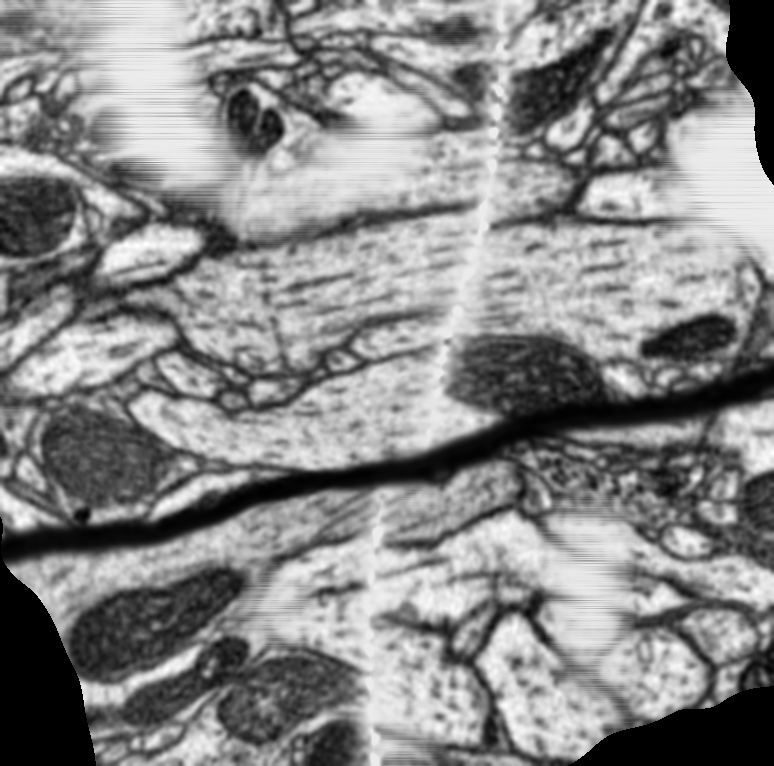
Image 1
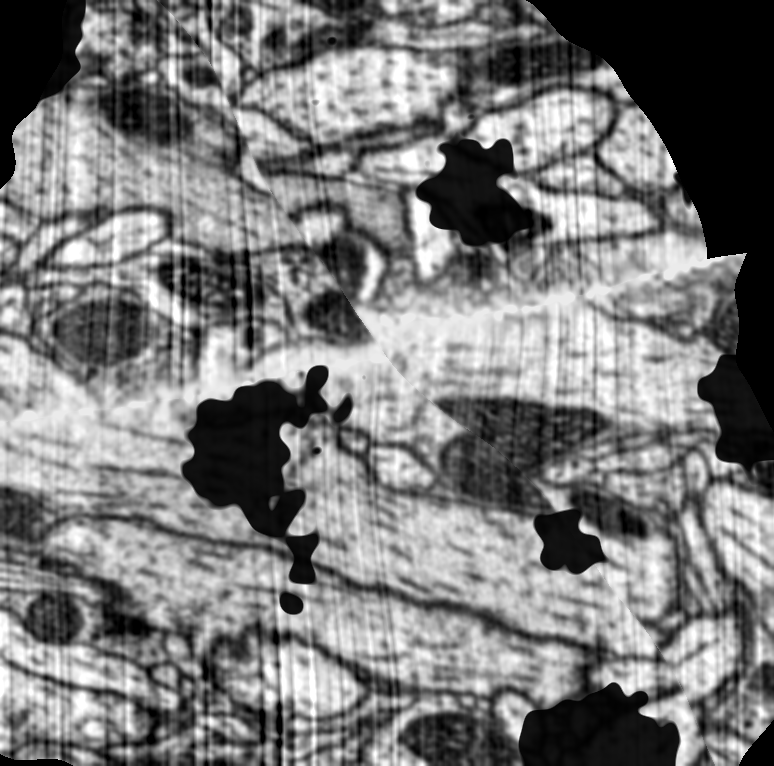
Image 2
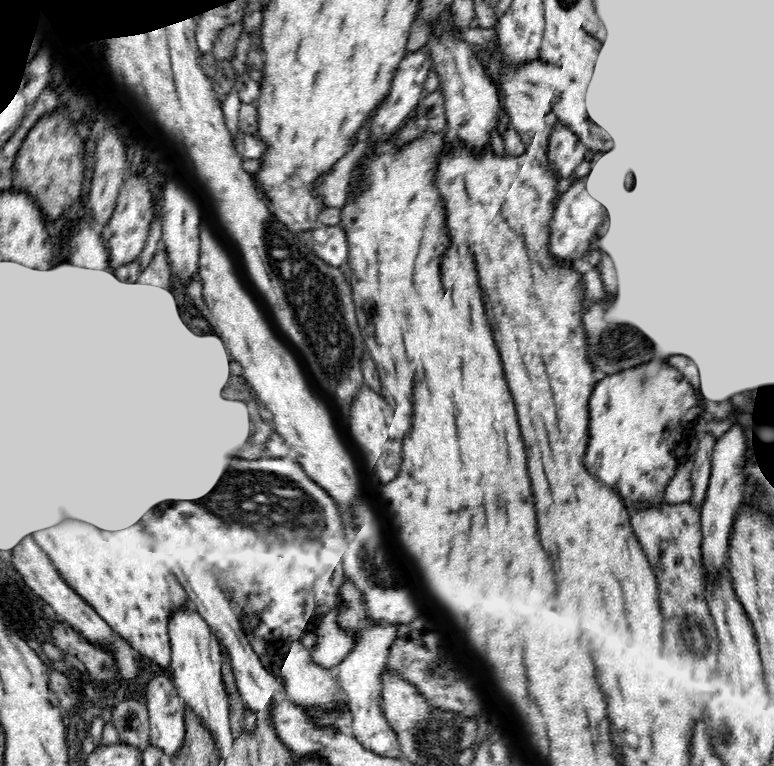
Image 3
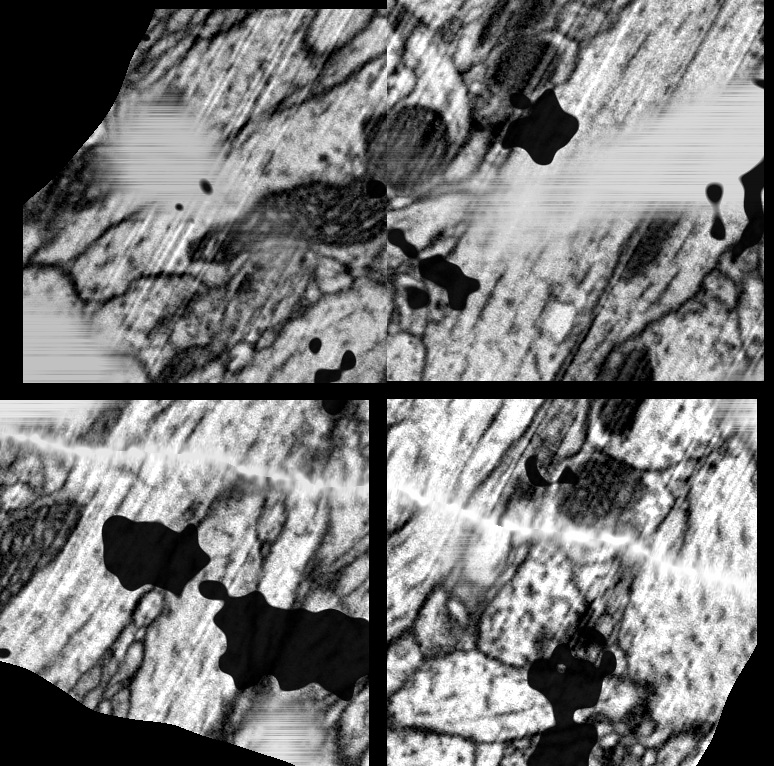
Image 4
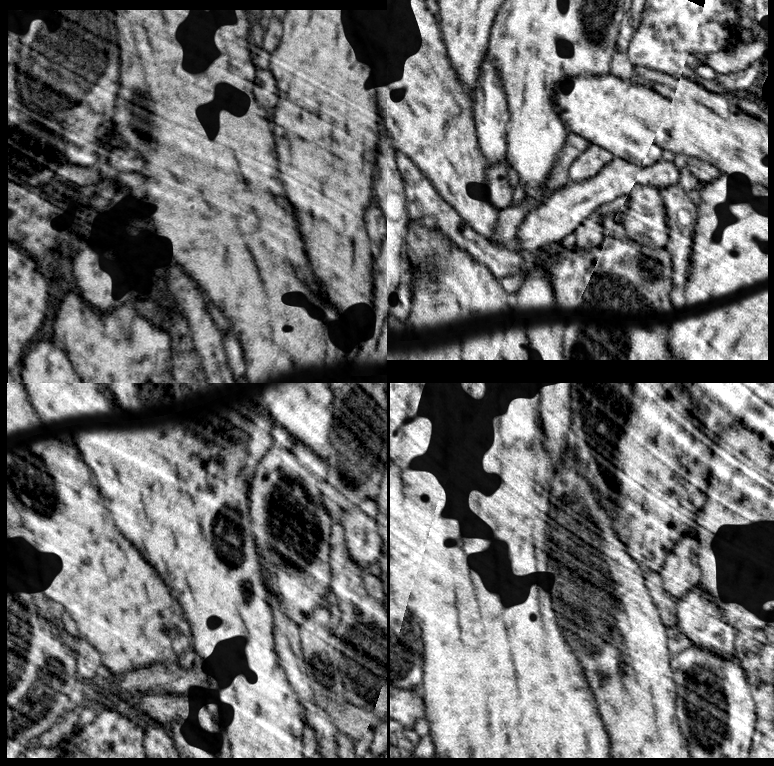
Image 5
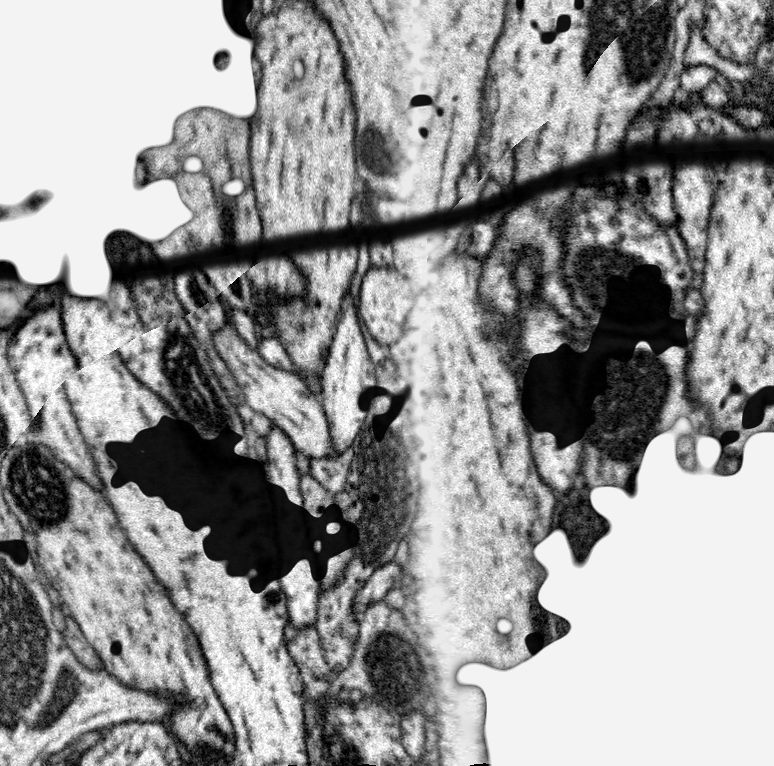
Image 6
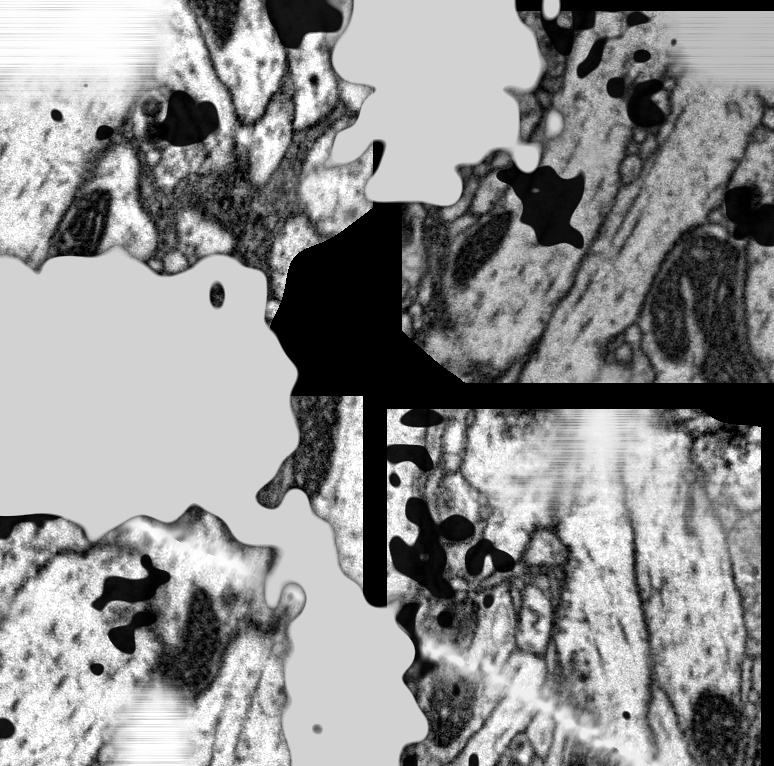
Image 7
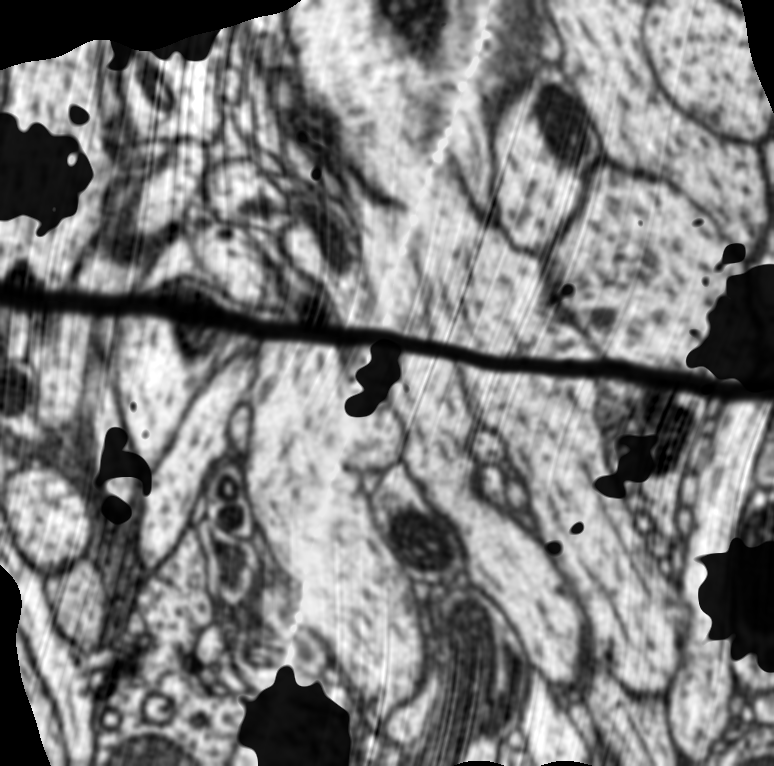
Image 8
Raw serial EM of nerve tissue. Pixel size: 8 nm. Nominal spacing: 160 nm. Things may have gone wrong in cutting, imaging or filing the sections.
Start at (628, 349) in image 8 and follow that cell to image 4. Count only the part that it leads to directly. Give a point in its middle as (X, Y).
(695, 629)

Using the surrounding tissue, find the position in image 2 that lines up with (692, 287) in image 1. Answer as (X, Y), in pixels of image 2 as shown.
(640, 572)

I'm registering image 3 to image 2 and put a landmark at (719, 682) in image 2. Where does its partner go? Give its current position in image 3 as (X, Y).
(485, 18)

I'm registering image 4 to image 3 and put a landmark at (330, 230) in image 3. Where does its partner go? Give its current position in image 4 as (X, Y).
(265, 545)

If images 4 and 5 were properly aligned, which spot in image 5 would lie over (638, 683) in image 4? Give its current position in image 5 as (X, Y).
(741, 151)

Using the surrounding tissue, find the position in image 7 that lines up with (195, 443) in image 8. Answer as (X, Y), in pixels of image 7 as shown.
(200, 70)

